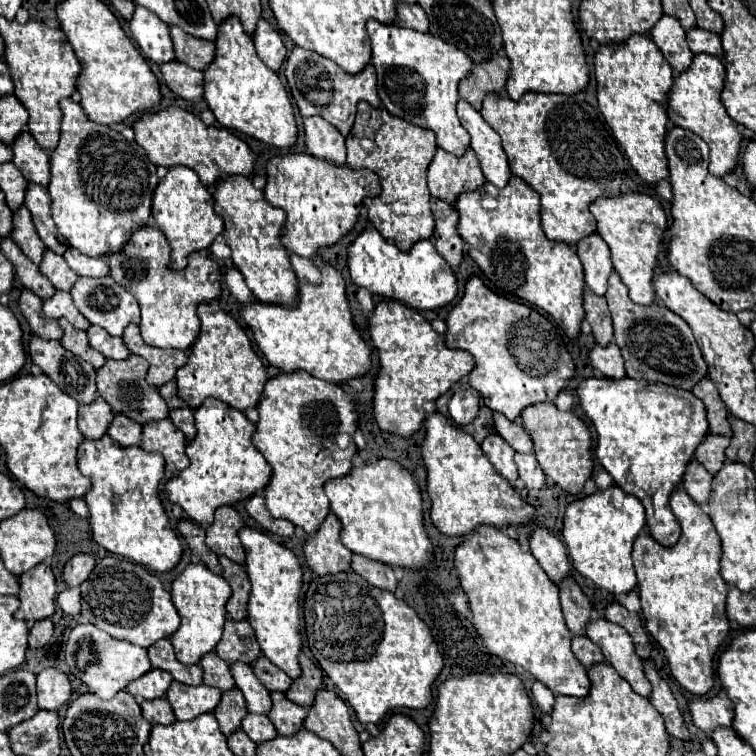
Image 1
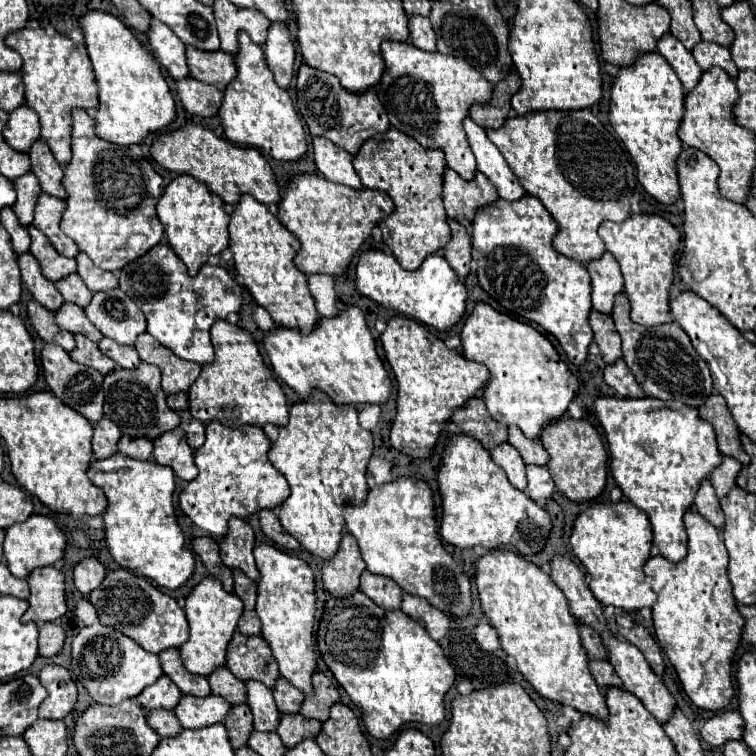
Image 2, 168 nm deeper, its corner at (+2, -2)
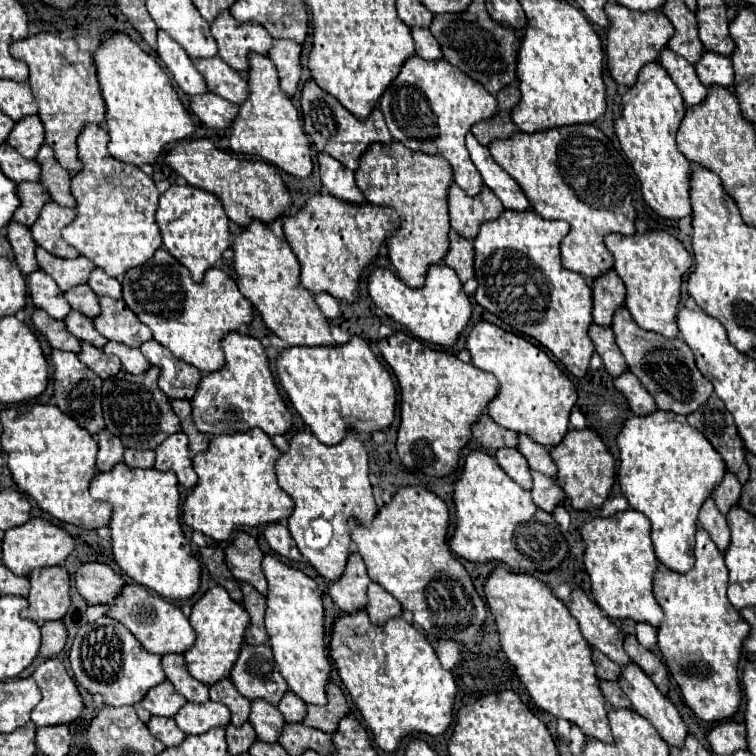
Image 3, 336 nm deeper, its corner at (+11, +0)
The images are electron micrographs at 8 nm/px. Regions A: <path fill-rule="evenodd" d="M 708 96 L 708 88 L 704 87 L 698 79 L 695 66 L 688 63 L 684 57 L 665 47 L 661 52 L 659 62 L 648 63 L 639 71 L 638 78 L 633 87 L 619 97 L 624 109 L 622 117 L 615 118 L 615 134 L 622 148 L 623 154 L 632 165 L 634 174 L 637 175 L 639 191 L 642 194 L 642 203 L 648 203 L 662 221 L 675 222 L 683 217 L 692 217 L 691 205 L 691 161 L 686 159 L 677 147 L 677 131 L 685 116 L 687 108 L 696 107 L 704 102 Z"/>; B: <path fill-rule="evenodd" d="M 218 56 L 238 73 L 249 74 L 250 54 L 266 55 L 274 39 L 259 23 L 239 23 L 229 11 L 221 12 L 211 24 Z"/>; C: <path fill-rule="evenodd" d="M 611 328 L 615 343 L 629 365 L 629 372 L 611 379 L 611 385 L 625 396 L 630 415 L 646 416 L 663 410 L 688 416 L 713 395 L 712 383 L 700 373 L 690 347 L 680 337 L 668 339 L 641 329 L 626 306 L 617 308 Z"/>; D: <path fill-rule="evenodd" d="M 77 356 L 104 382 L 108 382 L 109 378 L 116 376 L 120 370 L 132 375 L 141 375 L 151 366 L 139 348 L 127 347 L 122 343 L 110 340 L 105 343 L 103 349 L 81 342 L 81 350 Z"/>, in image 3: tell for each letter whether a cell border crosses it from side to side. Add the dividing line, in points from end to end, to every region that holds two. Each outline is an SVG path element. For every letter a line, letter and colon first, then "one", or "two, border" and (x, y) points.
A: two, border (659, 61), (659, 64), (680, 91), (683, 103), (687, 107)
B: one
C: two, border (629, 372), (639, 380), (653, 398), (658, 409)
D: two, border (101, 350), (110, 356), (114, 355), (121, 363), (123, 369)

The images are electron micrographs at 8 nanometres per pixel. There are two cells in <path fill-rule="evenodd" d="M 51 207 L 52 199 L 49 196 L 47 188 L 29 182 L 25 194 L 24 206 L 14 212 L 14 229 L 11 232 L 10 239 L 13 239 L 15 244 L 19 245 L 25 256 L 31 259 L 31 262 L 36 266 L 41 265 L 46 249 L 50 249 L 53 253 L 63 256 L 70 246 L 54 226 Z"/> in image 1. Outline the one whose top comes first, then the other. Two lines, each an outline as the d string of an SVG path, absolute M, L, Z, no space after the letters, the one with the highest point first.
M29 182L24 206L31 213L33 224L37 229L37 234L43 240L43 244L53 253L63 256L70 245L54 226L51 209L52 199L47 188Z
M22 206L20 210L14 212L14 229L11 232L10 239L15 241L16 245L28 259L36 266L40 266L44 253L48 249L43 240L37 234L37 229L33 224L33 218L27 207Z

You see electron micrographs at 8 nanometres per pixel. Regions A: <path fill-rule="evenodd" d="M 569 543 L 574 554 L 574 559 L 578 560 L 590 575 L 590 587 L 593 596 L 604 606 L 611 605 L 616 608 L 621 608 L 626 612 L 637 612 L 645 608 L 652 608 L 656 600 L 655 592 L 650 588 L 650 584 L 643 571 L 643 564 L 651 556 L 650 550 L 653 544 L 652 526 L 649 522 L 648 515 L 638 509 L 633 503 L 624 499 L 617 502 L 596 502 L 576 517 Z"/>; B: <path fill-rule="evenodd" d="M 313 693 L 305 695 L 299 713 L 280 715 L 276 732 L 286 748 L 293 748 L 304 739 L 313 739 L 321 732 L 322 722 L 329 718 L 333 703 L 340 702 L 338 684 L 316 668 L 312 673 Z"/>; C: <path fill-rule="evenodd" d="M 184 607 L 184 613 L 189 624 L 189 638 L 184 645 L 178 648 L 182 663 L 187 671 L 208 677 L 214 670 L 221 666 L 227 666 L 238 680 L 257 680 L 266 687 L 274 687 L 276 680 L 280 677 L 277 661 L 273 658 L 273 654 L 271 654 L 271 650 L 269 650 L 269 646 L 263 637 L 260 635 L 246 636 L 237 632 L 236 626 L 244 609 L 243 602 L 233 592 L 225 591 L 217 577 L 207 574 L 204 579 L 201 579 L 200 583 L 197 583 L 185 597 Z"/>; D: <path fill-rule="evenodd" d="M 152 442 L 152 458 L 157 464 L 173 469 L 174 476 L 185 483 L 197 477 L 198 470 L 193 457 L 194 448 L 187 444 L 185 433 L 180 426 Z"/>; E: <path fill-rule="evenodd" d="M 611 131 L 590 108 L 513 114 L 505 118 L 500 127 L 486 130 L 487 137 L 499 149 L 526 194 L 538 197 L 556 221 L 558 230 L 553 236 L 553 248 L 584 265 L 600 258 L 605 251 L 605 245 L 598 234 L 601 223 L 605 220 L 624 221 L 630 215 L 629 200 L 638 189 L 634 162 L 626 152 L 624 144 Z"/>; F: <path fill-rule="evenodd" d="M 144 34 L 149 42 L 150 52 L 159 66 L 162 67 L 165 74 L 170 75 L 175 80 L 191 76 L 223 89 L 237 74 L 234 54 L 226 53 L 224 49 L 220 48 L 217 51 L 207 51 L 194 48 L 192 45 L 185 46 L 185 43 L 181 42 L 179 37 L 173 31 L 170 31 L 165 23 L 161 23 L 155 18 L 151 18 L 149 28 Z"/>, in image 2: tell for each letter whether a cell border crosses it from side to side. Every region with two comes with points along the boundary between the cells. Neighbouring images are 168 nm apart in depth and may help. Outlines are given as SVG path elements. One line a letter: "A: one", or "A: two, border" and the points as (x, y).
A: one
B: two, border (299, 713), (311, 718), (322, 721)
C: two, border (236, 630), (232, 634), (227, 646), (225, 654), (226, 665)
D: one
E: one
F: two, border (186, 46), (184, 54), (189, 75)

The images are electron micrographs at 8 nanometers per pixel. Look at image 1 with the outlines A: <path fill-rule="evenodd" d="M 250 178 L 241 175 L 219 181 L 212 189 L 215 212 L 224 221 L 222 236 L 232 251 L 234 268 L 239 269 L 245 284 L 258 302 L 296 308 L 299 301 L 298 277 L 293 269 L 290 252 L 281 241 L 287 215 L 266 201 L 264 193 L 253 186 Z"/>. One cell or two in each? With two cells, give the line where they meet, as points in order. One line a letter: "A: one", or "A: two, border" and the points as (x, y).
A: one

